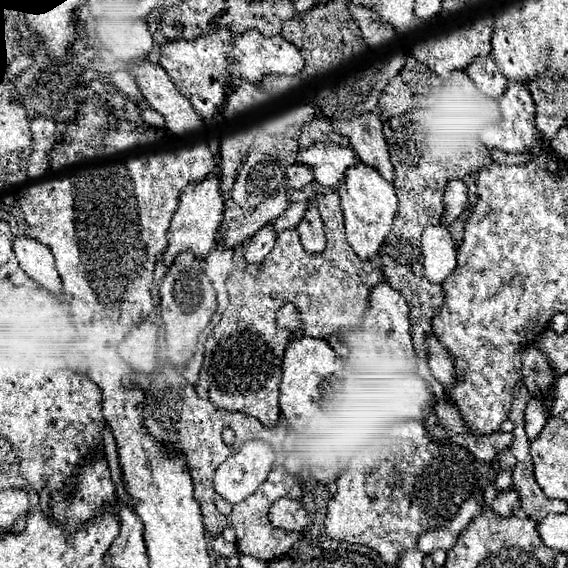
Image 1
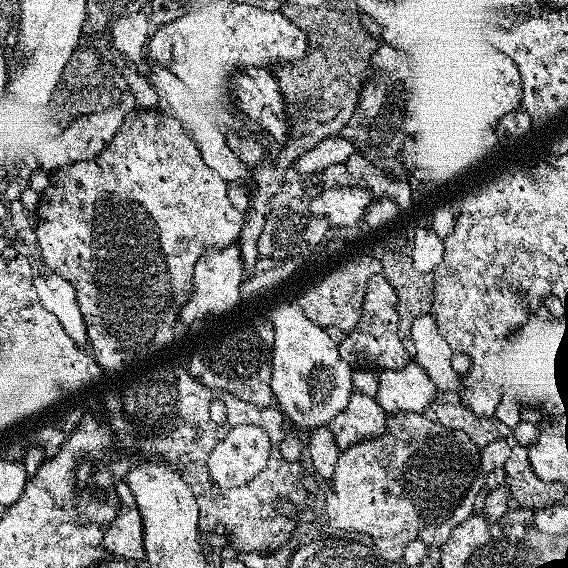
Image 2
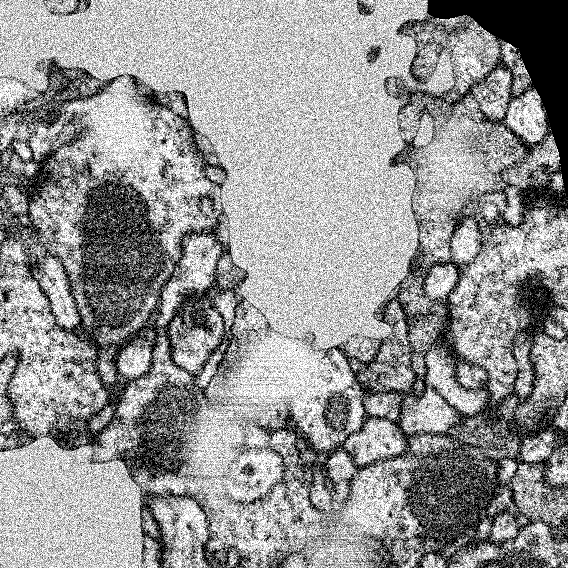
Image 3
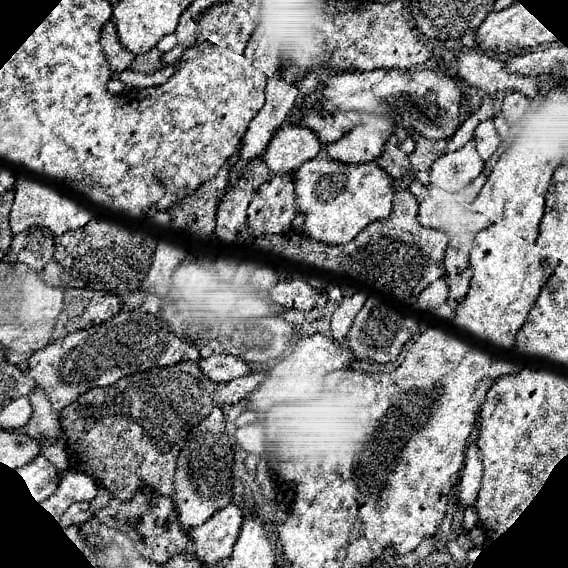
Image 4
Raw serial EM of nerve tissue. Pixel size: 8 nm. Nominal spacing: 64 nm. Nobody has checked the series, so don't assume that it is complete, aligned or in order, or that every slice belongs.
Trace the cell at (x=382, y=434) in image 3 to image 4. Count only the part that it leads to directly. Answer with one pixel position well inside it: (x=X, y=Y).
(x=361, y=144)

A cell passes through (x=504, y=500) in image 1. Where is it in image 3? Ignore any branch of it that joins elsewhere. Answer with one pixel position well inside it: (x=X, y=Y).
(x=505, y=526)

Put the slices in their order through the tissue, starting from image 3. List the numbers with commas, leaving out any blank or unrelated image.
3, 2, 1, 4

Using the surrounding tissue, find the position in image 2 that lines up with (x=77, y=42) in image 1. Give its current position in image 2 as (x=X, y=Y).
(x=78, y=40)

